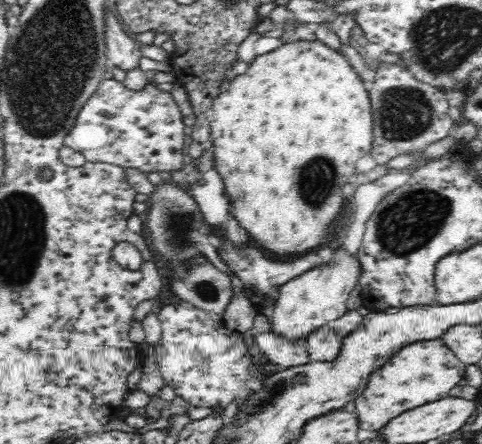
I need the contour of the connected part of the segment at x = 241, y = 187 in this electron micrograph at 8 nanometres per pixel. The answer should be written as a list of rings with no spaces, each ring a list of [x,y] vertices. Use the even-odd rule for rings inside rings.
[[[291,39],[269,54],[255,57],[246,73],[236,76],[231,82],[225,84],[222,93],[213,98],[210,118],[210,140],[215,148],[211,152],[215,157],[213,166],[219,172],[222,183],[225,183],[225,191],[227,191],[231,207],[233,207],[231,215],[247,231],[251,242],[255,241],[253,245],[258,246],[269,256],[275,258],[297,257],[297,255],[309,253],[309,251],[319,248],[319,245],[326,243],[330,234],[329,227],[333,225],[333,221],[337,217],[340,217],[343,203],[345,203],[341,187],[353,175],[357,160],[370,153],[373,145],[370,95],[363,86],[364,81],[355,73],[349,60],[343,54],[327,47],[317,39],[315,41],[301,41],[300,43],[293,42]]]

